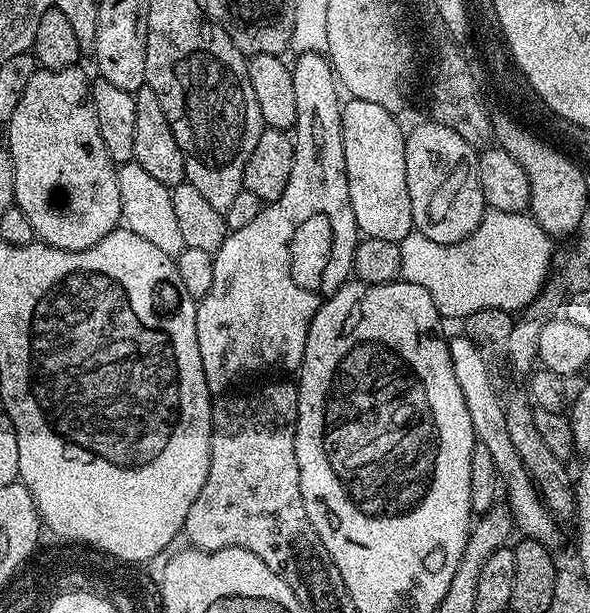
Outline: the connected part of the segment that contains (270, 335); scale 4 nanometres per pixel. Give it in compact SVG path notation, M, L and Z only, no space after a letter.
M307 52L297 54L294 59L291 81L295 87L297 125L291 131L295 152L295 160L291 160L291 180L287 180L287 188L283 188L279 200L262 205L259 216L255 216L251 224L226 236L223 248L213 256L215 277L211 280L211 292L197 302L199 356L213 392L228 391L232 382L272 366L296 371L305 355L307 332L315 312L326 298L350 281L353 272L359 231L351 208L343 156L343 94L333 73L333 64L324 53Z

